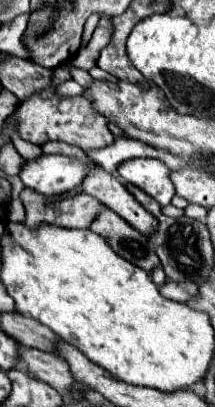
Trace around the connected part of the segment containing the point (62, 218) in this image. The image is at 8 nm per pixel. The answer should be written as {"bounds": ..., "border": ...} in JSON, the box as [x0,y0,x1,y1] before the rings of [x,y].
{"bounds":[20,189,102,229],"border":[[[24,189],[20,199],[26,207],[24,225],[28,229],[36,229],[42,223],[54,227],[66,227],[66,229],[88,229],[98,209],[102,209],[100,201],[88,197],[86,193],[56,201],[56,197],[44,197],[44,195],[36,195],[30,189]]]}

